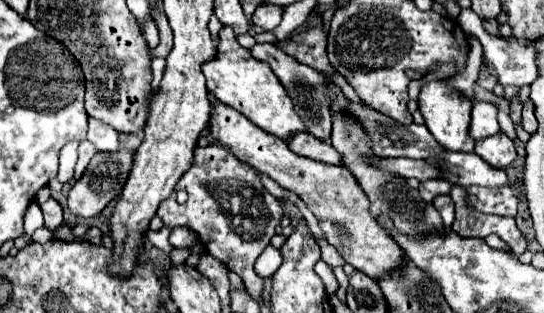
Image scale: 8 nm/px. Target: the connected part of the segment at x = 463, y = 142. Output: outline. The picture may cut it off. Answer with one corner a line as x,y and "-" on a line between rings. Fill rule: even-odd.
444,80
428,82
420,88
420,112
426,120
426,128
432,132
432,136
444,146
446,150
452,152
472,152
474,150
474,140
468,134
468,124
470,124
470,114
472,114
472,100
462,96
456,88
446,84

